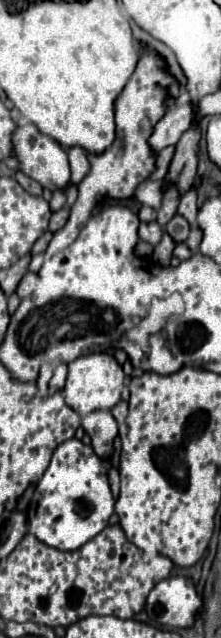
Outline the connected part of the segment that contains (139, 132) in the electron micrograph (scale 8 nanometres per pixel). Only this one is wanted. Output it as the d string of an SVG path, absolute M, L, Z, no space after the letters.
M143 52L141 58L139 58L135 74L131 76L129 84L125 86L125 90L121 92L121 96L115 102L117 140L103 154L99 154L99 156L89 154L91 172L79 184L79 198L71 208L71 216L69 216L67 224L53 234L53 240L49 242L49 250L67 248L77 238L79 230L85 226L93 208L105 196L111 196L111 198L117 198L117 200L131 198L135 188L143 180L147 180L147 176L155 170L155 154L151 154L151 150L147 150L147 138L151 136L155 122L165 114L165 110L163 110L163 90L159 90L159 82L175 82L175 80L165 74L165 62L163 62L161 56L157 56L153 52Z

